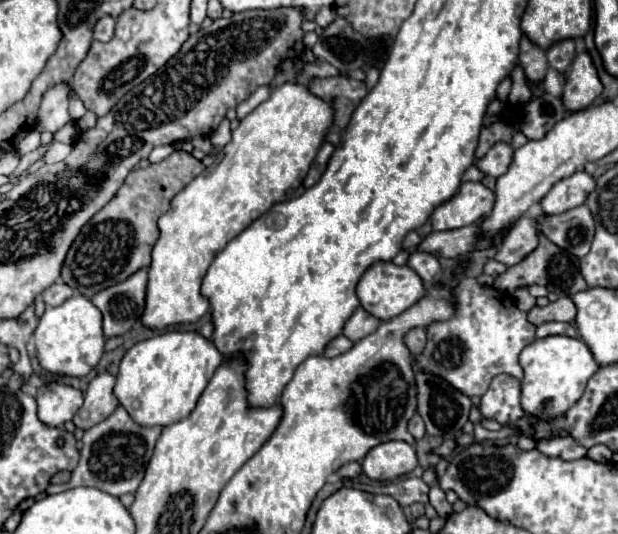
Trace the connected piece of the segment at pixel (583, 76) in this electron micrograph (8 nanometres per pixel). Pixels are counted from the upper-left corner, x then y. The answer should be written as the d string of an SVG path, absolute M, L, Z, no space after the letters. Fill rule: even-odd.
M582 52L574 58L570 72L566 74L564 96L562 102L568 110L584 110L588 108L602 92L602 82L598 78L598 70L588 52Z

